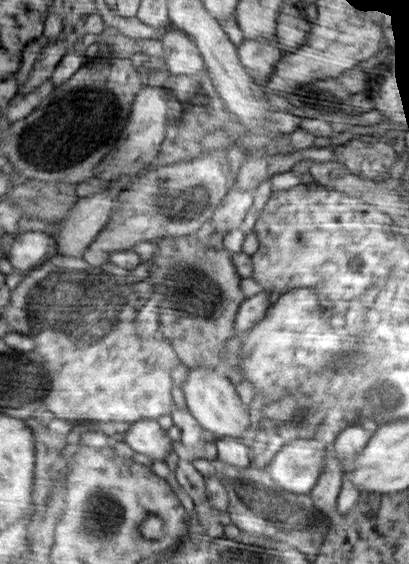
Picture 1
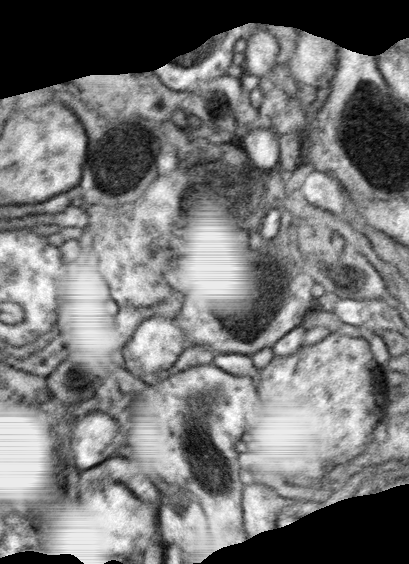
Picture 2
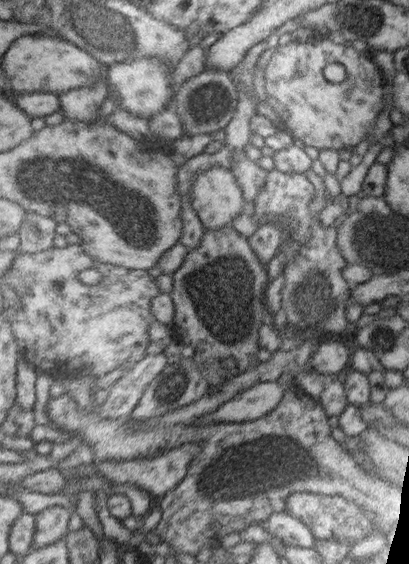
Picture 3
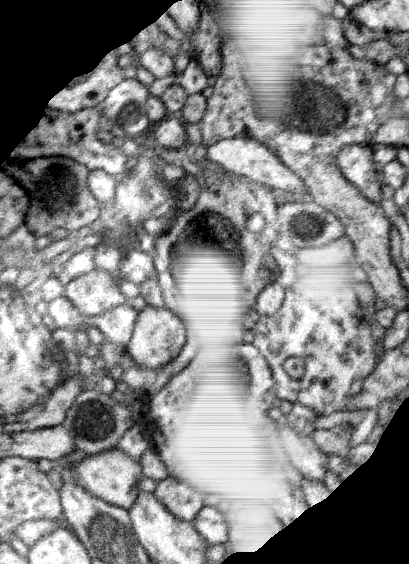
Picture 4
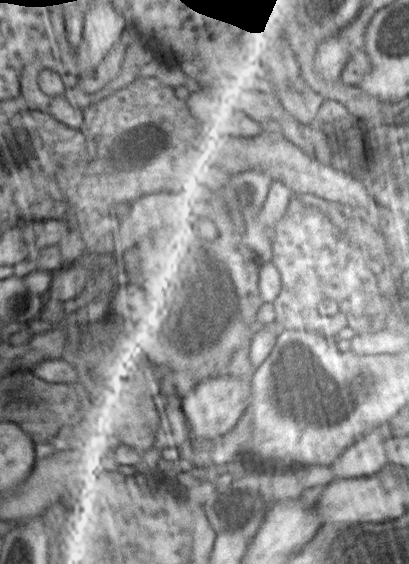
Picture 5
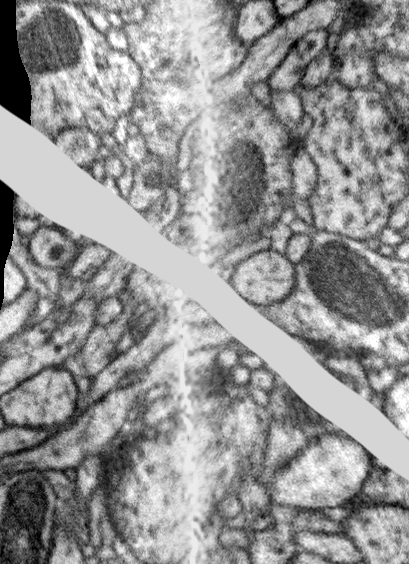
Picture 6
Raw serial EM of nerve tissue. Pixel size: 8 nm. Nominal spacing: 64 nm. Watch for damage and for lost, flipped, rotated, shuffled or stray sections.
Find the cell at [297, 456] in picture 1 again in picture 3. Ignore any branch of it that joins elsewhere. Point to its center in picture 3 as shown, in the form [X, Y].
[138, 86]

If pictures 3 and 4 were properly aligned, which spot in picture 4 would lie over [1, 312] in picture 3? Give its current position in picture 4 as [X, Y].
[371, 392]

